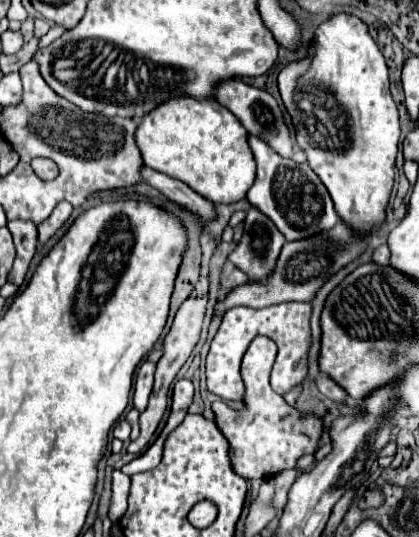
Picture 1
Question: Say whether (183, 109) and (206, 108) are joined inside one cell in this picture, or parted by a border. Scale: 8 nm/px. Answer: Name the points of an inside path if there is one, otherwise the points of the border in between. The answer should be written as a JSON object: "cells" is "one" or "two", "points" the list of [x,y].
{"cells":"one","points":[[191,113],[198,107]]}

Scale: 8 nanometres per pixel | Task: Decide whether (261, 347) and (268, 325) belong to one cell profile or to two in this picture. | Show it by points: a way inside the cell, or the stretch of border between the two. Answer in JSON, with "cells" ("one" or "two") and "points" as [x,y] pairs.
{"cells":"two","points":[[244,383],[241,375],[244,354],[254,338],[264,335],[274,340],[278,347],[276,361],[271,373],[270,384],[272,386]]}

